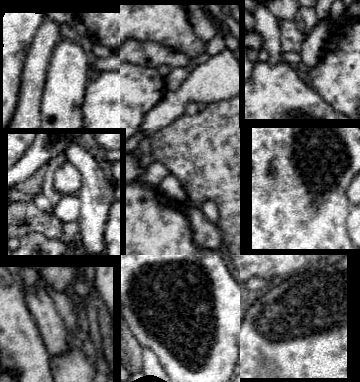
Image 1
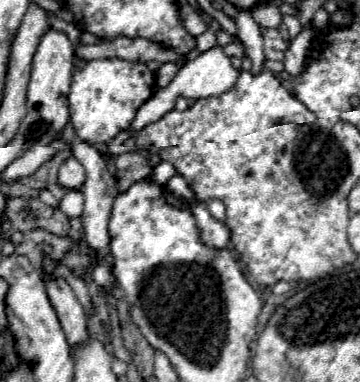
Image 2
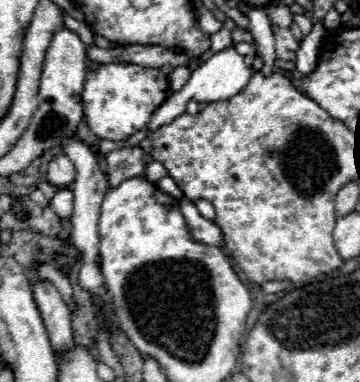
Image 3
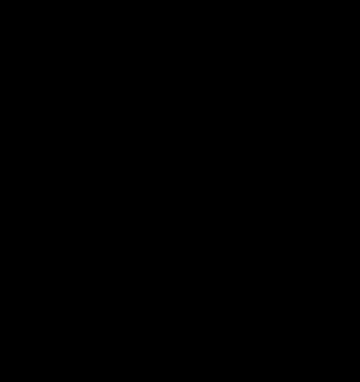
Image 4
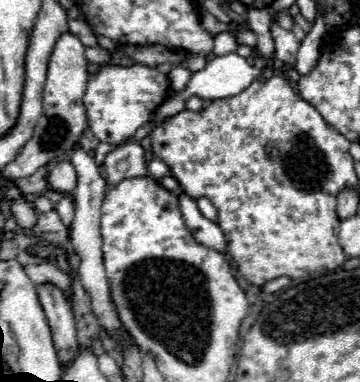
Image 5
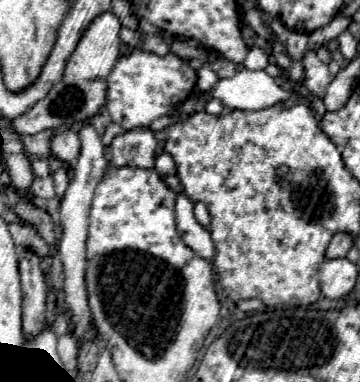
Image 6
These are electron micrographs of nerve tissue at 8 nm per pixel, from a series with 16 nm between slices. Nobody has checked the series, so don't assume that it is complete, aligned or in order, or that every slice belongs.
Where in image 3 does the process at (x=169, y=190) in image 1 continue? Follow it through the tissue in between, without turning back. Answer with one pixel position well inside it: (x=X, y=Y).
(x=167, y=185)

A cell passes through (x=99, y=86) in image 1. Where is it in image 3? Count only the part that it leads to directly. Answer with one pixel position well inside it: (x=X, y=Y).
(x=120, y=96)

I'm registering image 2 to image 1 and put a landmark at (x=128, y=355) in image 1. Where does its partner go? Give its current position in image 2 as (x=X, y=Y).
(x=140, y=356)

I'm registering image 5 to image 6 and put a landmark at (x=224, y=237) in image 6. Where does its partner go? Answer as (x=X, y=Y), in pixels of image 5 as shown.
(x=234, y=226)

